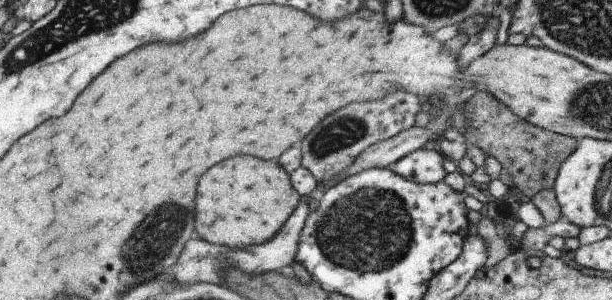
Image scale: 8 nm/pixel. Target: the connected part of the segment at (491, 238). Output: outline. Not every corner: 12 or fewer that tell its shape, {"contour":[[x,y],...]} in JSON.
{"contour":[[482,216],[476,234],[488,246],[486,267],[510,256],[509,238]]}

